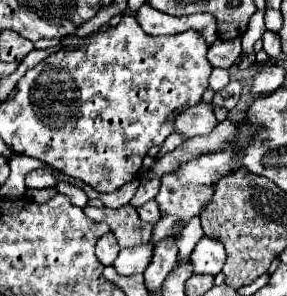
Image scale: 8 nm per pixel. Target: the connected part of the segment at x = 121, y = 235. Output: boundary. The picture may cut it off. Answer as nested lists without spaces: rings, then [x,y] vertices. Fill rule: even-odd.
[[[122,205],[118,209],[110,207],[84,207],[84,213],[92,221],[102,221],[110,225],[114,231],[118,245],[122,249],[136,247],[136,245],[146,245],[152,239],[152,225],[144,223],[138,217],[138,211],[132,205]]]

